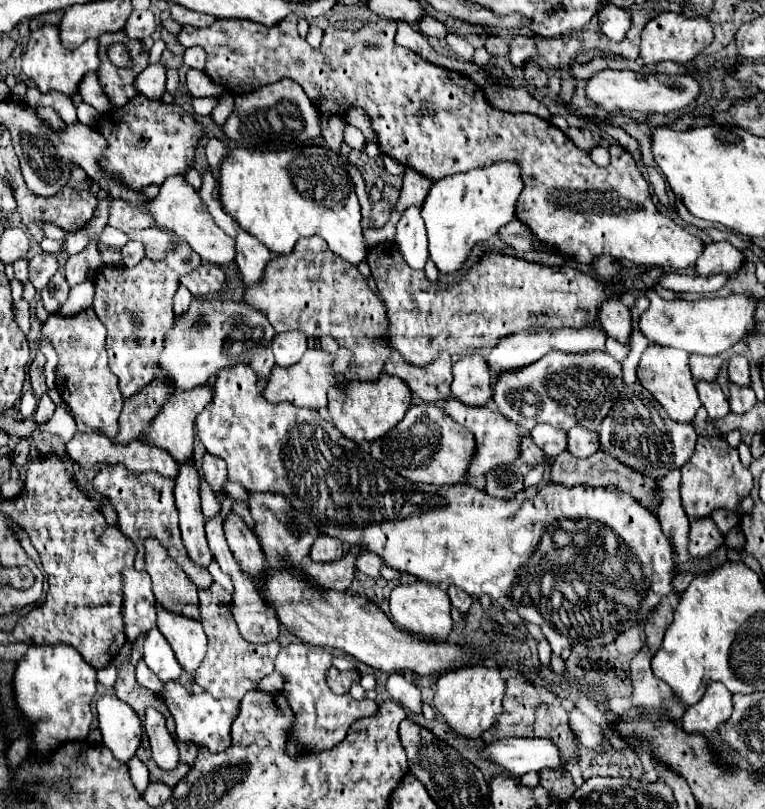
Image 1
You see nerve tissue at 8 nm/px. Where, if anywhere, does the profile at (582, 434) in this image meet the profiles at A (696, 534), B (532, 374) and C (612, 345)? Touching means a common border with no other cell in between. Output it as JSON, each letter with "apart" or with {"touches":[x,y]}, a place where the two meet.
{"A":"apart","B":{"touches":[583,428]},"C":"apart"}

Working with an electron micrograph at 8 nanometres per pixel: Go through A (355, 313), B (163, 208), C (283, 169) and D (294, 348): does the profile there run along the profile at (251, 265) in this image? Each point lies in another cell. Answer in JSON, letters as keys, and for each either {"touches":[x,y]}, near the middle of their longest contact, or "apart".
{"A":{"touches":[261,275]},"B":{"touches":[235,250]},"C":{"touches":[256,238]},"D":"apart"}

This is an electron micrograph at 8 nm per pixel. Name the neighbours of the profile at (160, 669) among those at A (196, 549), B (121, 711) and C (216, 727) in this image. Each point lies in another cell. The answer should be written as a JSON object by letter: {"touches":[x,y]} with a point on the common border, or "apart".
{"A":"apart","B":"apart","C":{"touches":[172,679]}}

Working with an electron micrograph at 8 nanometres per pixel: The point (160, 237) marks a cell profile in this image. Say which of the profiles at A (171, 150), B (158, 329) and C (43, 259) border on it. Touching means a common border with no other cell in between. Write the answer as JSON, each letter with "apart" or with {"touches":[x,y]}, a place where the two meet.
{"A":"apart","B":{"touches":[166,252]},"C":"apart"}

